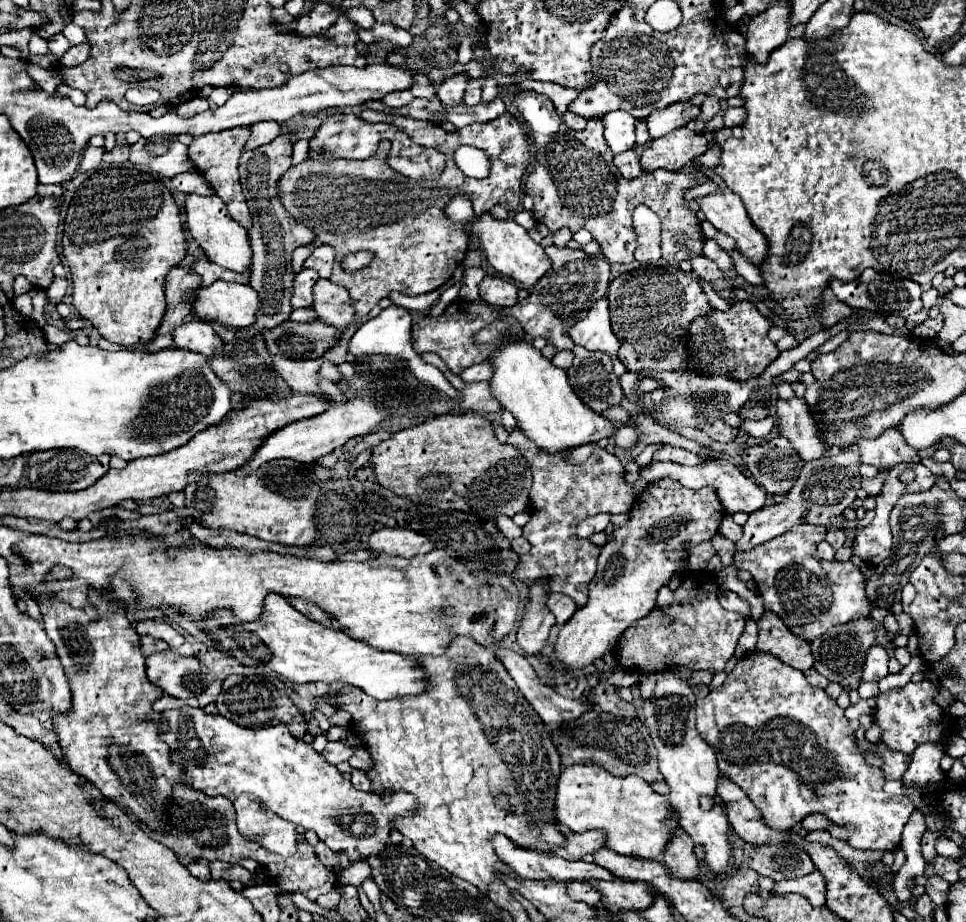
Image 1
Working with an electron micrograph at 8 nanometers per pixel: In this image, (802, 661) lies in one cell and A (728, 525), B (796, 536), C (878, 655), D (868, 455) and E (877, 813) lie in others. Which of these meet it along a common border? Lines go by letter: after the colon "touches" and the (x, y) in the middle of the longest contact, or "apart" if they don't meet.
A: apart
B: touches (787, 626)
C: apart
D: apart
E: touches (779, 660)

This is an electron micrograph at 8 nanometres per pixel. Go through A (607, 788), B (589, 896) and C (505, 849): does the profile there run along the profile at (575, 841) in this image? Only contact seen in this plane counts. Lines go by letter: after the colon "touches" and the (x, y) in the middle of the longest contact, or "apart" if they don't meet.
A: touches (592, 830)
B: apart
C: touches (566, 858)

